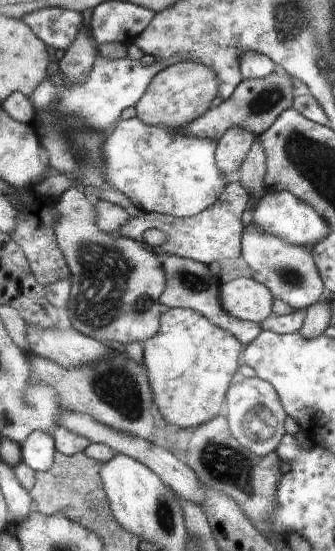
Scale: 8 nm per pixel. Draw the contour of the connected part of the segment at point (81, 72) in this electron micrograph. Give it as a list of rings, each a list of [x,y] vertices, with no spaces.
[[[84,27],[65,51],[63,58],[58,60],[59,68],[71,83],[84,83],[97,55],[97,44]]]

